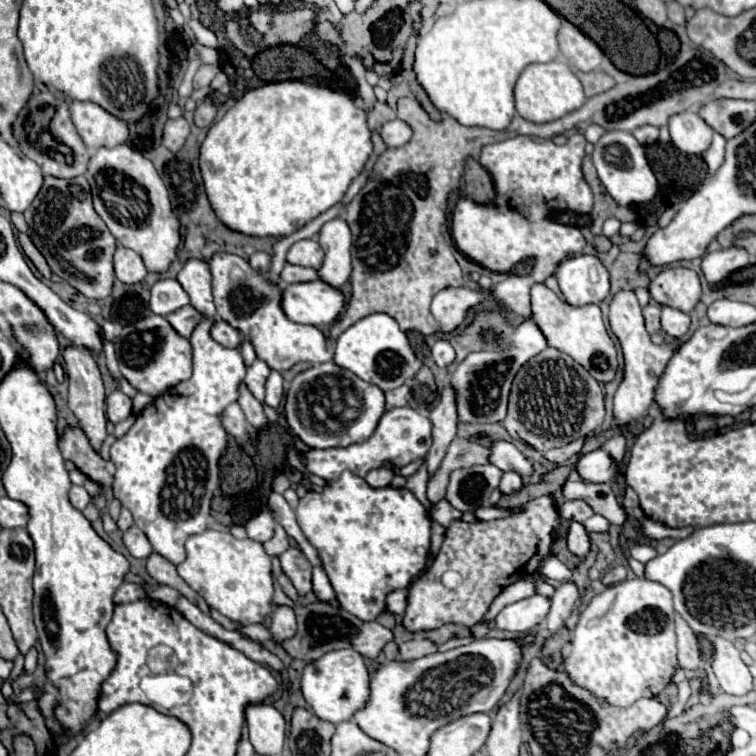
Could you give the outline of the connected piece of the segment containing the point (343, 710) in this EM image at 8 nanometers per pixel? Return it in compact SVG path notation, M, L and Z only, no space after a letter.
M351 648L335 650L305 666L301 690L303 698L307 700L317 718L327 720L331 724L339 724L351 720L357 708L365 708L365 700L369 700L369 680L369 670L359 652L353 652Z

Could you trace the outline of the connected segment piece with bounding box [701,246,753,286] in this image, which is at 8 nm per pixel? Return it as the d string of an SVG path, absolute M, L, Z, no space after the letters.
M731 246L727 250L717 250L717 252L705 254L701 270L703 270L707 282L711 286L717 286L719 282L727 280L735 270L741 270L741 268L749 266L751 262L753 262L751 256L743 248Z

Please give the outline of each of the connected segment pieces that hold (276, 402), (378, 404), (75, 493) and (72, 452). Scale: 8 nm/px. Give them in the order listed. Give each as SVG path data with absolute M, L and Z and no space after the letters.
M271 372L271 376L267 378L267 384L265 384L265 390L267 390L267 396L265 396L265 402L273 408L279 408L281 406L281 400L283 400L283 376L279 372Z
M315 364L299 372L285 398L285 418L309 448L335 448L365 442L385 414L385 394L353 372L333 364Z
M71 486L71 490L69 490L69 500L71 500L71 504L73 504L77 510L83 510L83 508L91 502L91 496L89 496L89 492L87 492L83 486Z
M65 426L63 434L59 436L59 450L61 456L65 460L71 460L87 478L91 478L105 490L111 490L115 464L101 458L101 454L89 444L89 438L79 426Z

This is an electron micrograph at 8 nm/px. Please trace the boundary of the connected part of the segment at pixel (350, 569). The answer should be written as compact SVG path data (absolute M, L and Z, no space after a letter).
M347 470L339 480L327 482L319 494L305 494L295 514L301 532L319 552L341 608L365 622L385 612L389 592L407 588L425 570L431 518L409 488L373 488Z

